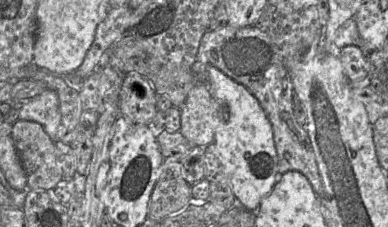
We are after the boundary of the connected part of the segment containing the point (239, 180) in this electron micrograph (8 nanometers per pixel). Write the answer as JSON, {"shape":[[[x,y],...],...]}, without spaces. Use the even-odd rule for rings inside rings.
{"shape":[[[214,66],[205,67],[205,79],[213,96],[223,104],[221,123],[215,131],[214,145],[227,175],[232,191],[244,209],[255,211],[262,199],[274,188],[282,174],[278,172],[278,156],[274,142],[273,128],[257,98],[243,85],[229,78]]]}

